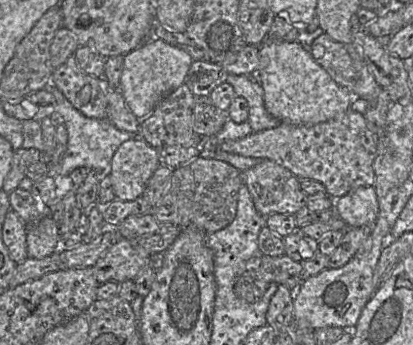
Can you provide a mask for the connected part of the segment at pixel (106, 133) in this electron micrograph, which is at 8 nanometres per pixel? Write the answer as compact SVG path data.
M49 83L45 88L55 98L55 116L58 122L62 122L68 133L67 150L60 165L49 165L49 175L54 177L69 177L69 174L79 167L86 167L99 174L107 174L112 158L119 146L135 136L129 132L121 131L108 119L95 119L84 116L64 96L64 94Z

